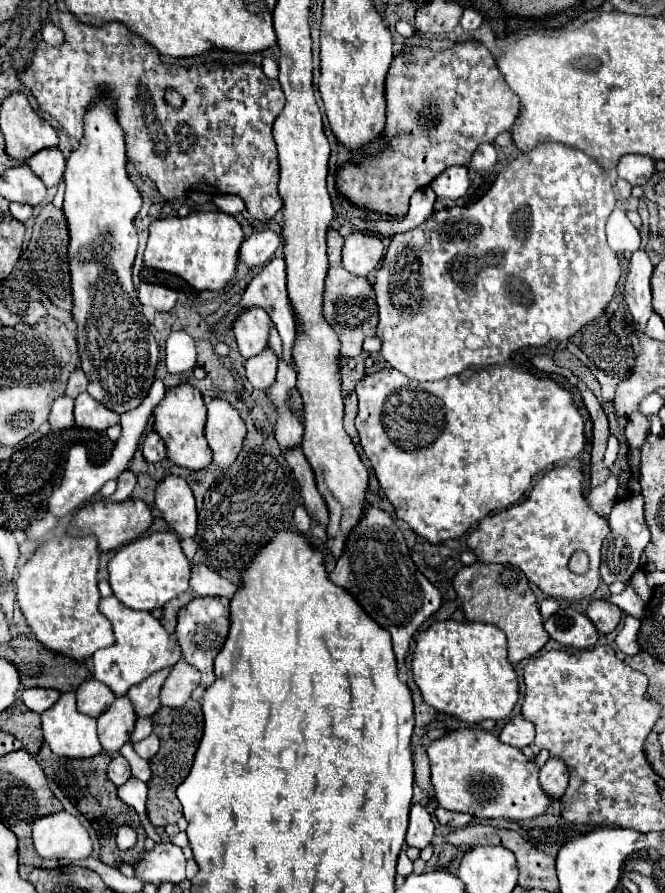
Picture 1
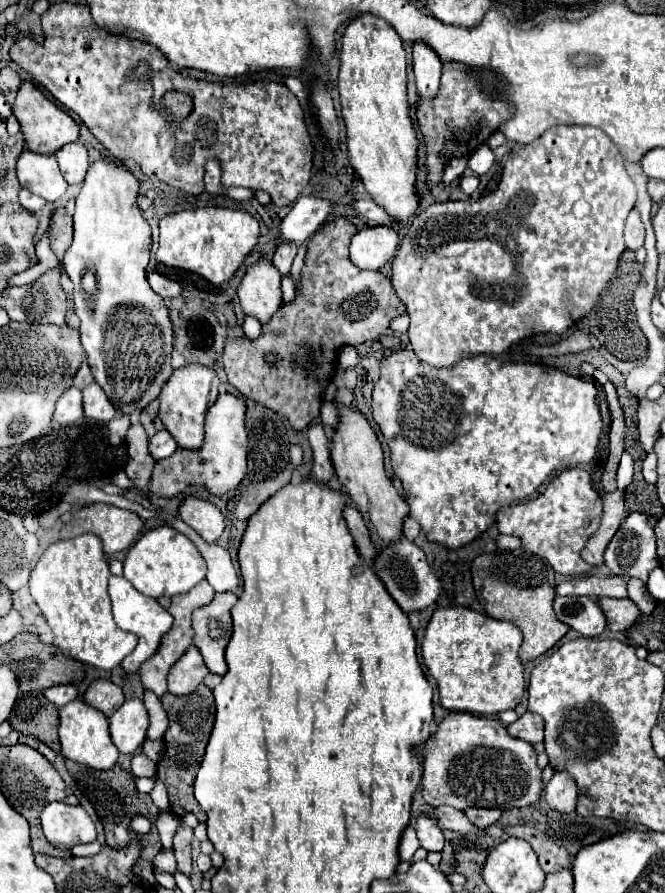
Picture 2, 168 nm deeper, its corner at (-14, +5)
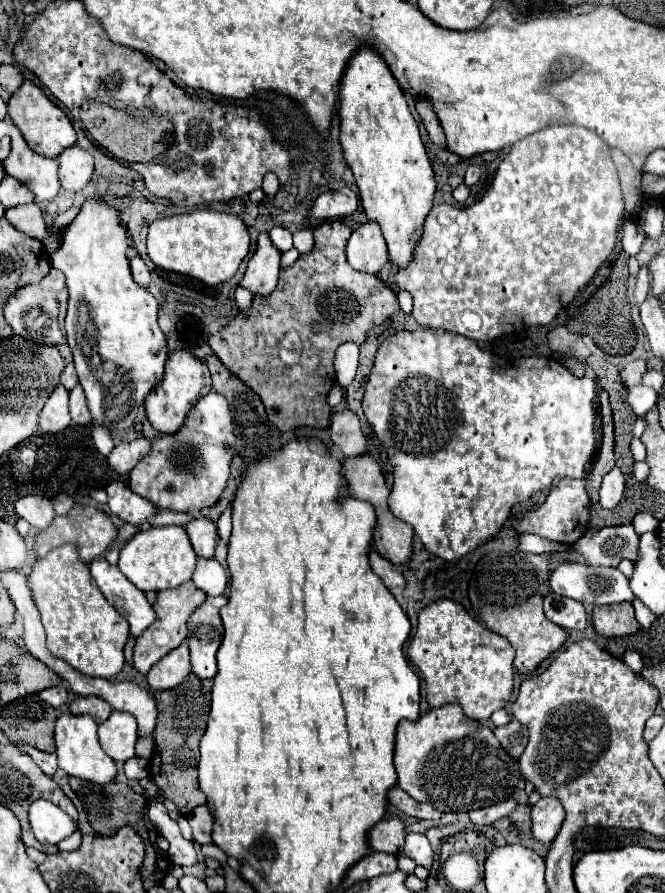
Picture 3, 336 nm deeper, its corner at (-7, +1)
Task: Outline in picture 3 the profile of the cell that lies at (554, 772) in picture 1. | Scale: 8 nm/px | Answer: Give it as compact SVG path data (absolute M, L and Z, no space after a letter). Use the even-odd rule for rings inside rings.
M541 798L533 810L531 810L531 832L535 840L545 844L545 848L551 846L555 836L559 834L559 828L565 820L563 806L557 798Z

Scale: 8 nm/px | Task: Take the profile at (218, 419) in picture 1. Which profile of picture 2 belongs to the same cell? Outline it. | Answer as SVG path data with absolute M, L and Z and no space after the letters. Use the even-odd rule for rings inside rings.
M222 392L206 416L206 438L200 450L178 450L166 460L158 460L152 472L150 490L158 496L172 498L186 492L186 488L204 486L212 494L234 490L246 474L246 404L242 398Z

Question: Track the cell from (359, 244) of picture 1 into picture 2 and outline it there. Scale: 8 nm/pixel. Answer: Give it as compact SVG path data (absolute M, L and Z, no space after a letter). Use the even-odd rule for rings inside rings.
M372 226L360 230L350 244L350 260L362 270L380 270L398 248L398 234L392 226Z

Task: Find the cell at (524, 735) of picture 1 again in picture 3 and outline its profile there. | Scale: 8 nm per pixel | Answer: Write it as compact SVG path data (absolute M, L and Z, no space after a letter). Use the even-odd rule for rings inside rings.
M511 720L509 724L495 728L495 736L509 756L519 758L523 754L527 744L527 728L521 726L517 720Z

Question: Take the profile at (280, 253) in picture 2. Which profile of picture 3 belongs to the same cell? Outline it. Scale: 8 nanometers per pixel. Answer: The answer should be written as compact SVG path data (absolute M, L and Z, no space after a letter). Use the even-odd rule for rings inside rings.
M275 226L271 232L271 240L273 240L273 244L277 244L277 248L281 250L281 252L285 252L285 250L289 250L291 246L293 246L293 234L291 234L291 230L289 228L281 228L281 226Z

